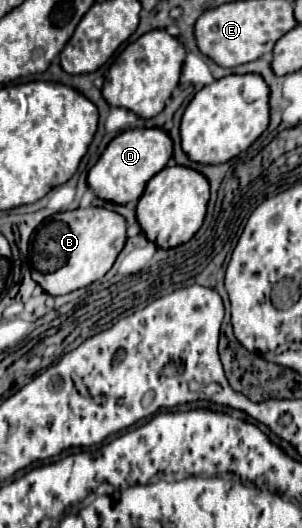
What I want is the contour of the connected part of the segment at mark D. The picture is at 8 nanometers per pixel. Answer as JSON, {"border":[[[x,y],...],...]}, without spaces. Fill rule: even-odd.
{"border":[[[160,127],[126,129],[110,141],[102,157],[98,159],[98,163],[90,169],[88,185],[98,197],[112,201],[112,203],[126,205],[130,201],[138,201],[148,181],[166,167],[166,163],[172,157],[172,151],[174,151],[172,137]]]}

